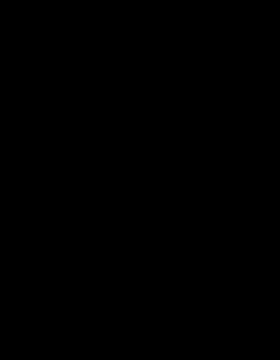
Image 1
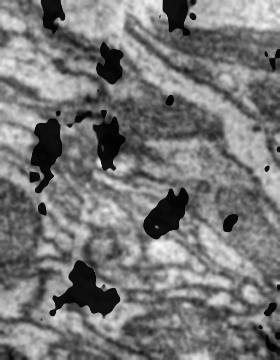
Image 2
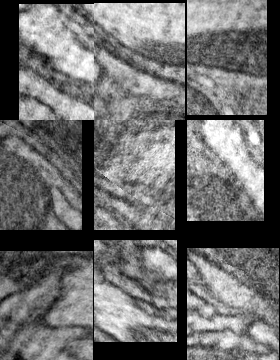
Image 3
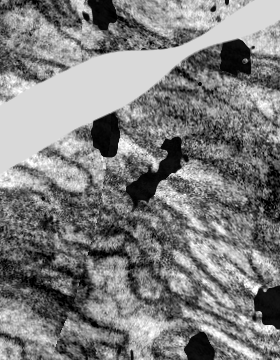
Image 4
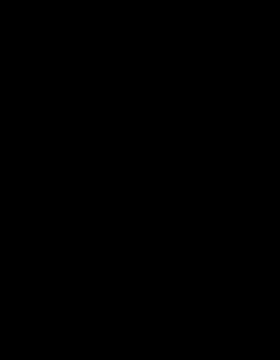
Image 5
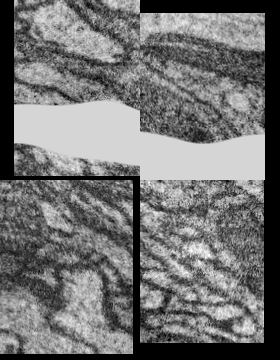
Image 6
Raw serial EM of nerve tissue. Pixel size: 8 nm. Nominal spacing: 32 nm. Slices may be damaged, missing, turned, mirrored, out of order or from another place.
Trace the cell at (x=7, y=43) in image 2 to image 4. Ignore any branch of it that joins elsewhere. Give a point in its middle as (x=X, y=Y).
(x=24, y=28)

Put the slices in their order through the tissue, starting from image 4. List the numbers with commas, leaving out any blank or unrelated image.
4, 6, 3, 2

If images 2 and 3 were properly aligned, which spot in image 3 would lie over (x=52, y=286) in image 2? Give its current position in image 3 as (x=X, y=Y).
(x=68, y=282)

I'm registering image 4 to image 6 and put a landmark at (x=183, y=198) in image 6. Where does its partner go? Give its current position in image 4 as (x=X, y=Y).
(x=207, y=189)

